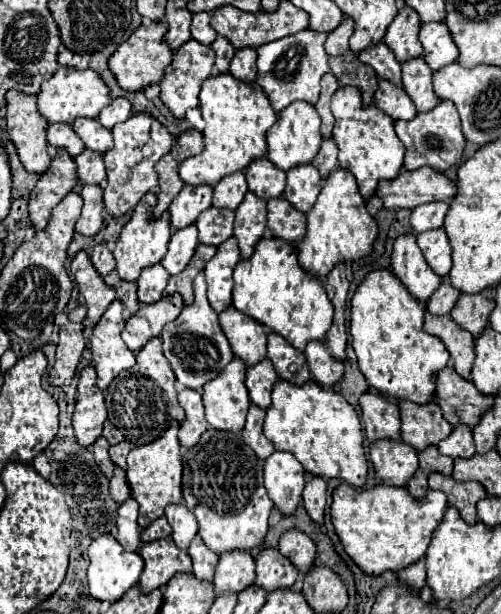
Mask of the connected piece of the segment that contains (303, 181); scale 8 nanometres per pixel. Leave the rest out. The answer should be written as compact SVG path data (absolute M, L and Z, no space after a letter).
M300 164L286 172L288 182L284 196L288 202L292 202L300 212L306 212L312 208L312 202L316 202L316 194L320 192L320 174L314 164Z

